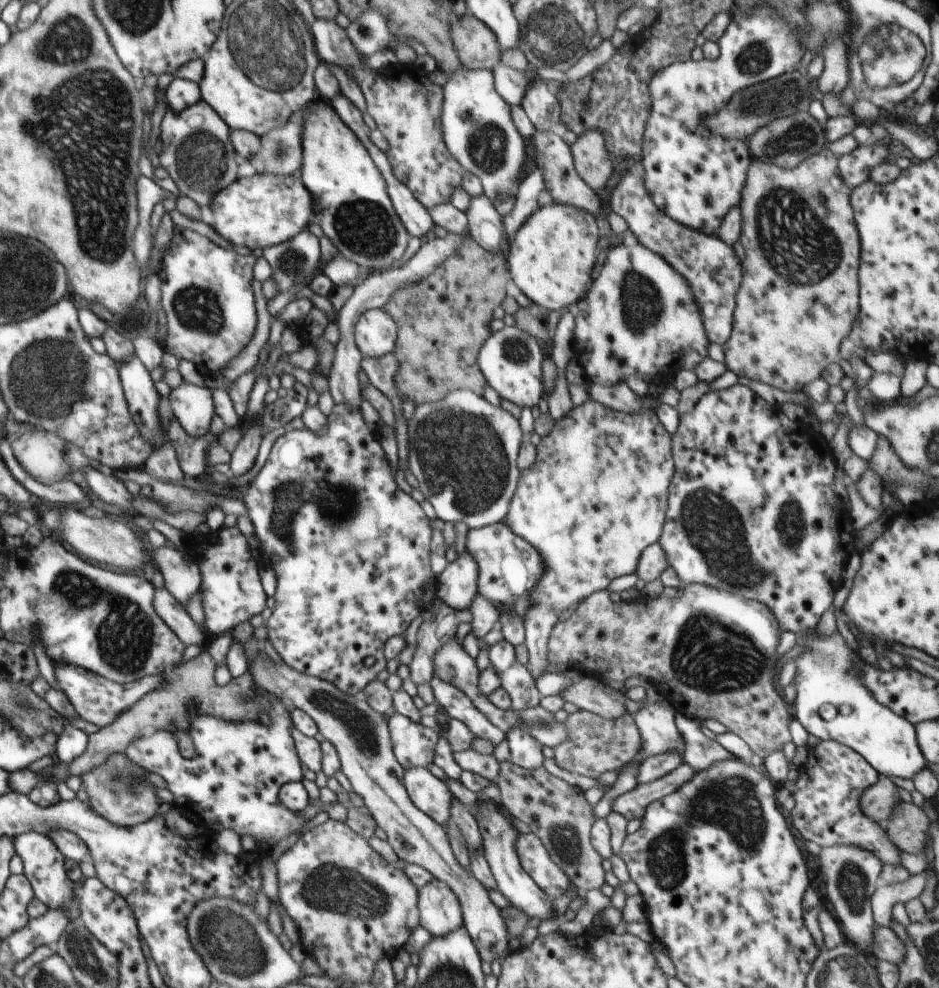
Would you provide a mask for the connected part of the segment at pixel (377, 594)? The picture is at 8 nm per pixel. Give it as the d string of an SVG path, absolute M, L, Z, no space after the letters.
M334 404L326 418L328 418L328 428L324 434L314 434L312 430L302 428L288 430L286 434L277 438L266 464L254 480L247 484L242 502L248 512L251 530L254 531L259 547L268 556L277 579L276 594L274 594L276 606L266 623L272 646L290 668L304 675L330 682L344 694L361 696L364 688L386 669L387 660L384 658L386 640L404 635L410 624L424 611L430 610L437 599L437 577L432 572L430 562L432 529L421 504L418 504L411 494L406 494L398 488L395 475L392 474L392 466L379 444L378 435L368 428L361 409L352 408L348 404Z

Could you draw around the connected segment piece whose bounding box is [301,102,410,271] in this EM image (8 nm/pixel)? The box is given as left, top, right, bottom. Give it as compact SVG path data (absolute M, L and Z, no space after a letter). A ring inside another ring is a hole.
M316 102L308 105L306 108L306 116L304 116L304 126L302 126L302 183L306 186L306 190L310 192L310 196L312 196L312 212L315 220L318 220L320 228L324 232L326 238L330 238L330 242L336 246L336 250L338 250L338 254L340 257L347 259L348 261L354 262L354 264L358 265L360 270L370 270L376 271L381 269L392 268L394 262L398 262L401 260L407 246L408 240L410 239L406 228L403 226L401 219L398 217L398 214L394 211L392 202L387 194L386 182L384 181L384 176L382 176L382 172L378 170L378 166L374 164L374 160L370 157L368 150L366 150L366 146L362 144L362 142L356 137L356 134L342 122L340 116L334 112L331 106L328 104L324 104L324 102Z

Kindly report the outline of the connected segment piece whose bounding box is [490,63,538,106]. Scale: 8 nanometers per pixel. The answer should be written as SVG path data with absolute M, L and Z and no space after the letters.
M501 63L496 64L490 72L494 76L496 92L509 106L519 106L528 90L530 80L538 77L534 71L514 70L514 68L503 66Z

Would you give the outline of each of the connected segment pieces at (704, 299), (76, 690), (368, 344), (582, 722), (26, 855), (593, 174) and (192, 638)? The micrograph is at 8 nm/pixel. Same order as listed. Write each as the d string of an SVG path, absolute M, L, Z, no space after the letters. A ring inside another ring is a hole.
M631 172L620 180L606 198L610 210L626 221L638 244L664 258L682 278L686 278L688 288L694 294L694 302L700 310L709 342L724 346L732 335L736 294L742 280L742 261L736 256L734 248L716 233L704 234L672 220L652 202L644 180Z
M53 662L54 676L57 682L57 690L62 691L74 710L78 713L78 718L98 726L102 729L117 720L117 716L124 713L126 709L130 709L137 701L141 701L146 694L153 693L156 688L160 690L160 686L164 684L165 674L157 676L146 676L141 680L130 682L127 684L119 684L103 678L96 672L90 670L84 671L80 666L74 664L58 664Z
M380 308L364 312L354 326L355 344L363 357L367 358L395 352L397 334L396 322Z
M572 709L564 726L568 728L568 740L554 746L554 759L568 772L599 778L604 772L622 769L641 750L641 735L629 713L620 718L602 719L586 710Z
M28 832L20 834L13 839L14 850L24 864L24 872L22 874L29 878L30 886L33 886L34 896L40 900L42 904L46 904L49 908L62 908L68 914L68 920L72 921L79 917L78 904L80 900L74 894L74 882L68 878L66 868L64 868L64 855L49 835L36 832Z
M586 130L572 144L571 154L578 176L589 188L602 192L613 172L602 132Z
M164 587L155 588L153 606L170 631L173 631L180 641L186 644L186 647L193 644L204 644L207 638L211 638L202 630L203 626L196 624L187 610L182 608Z

